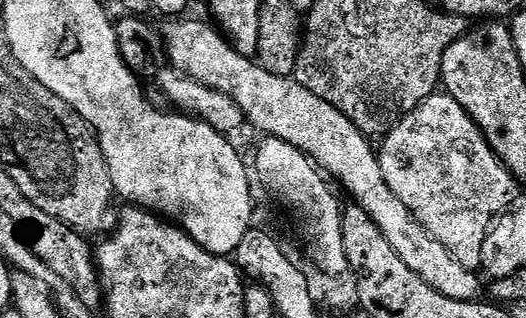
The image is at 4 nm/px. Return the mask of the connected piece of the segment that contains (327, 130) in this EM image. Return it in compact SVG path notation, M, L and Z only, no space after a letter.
M180 17L168 21L162 28L163 50L166 59L175 70L194 77L218 93L226 93L238 109L242 109L247 126L257 127L261 136L272 136L296 146L321 172L333 175L346 190L352 194L351 202L361 207L365 213L382 229L382 237L390 241L394 253L402 257L430 289L450 297L454 301L473 302L480 291L480 279L471 267L462 265L421 225L394 197L394 193L384 183L380 160L374 147L371 147L369 136L359 131L346 116L338 113L334 105L314 97L294 77L284 78L268 73L247 55L239 55L227 38L211 22L203 23L200 19Z

